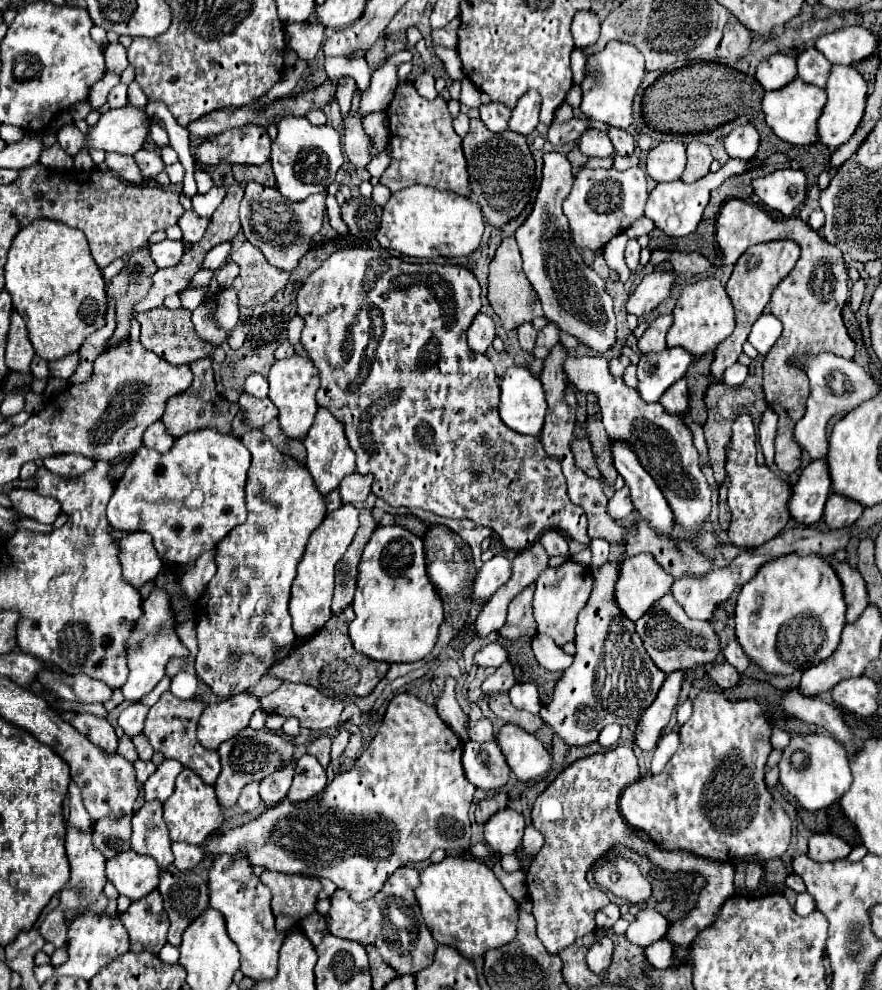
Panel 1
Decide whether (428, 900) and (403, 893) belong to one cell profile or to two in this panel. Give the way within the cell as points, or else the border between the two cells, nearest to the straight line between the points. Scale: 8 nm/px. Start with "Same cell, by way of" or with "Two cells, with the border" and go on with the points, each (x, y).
Two cells, with the border (420, 873), (420, 884), (418, 888), (415, 888), (416, 905), (419, 905), (421, 916), (423, 916), (427, 928), (431, 931), (432, 939), (438, 945)

